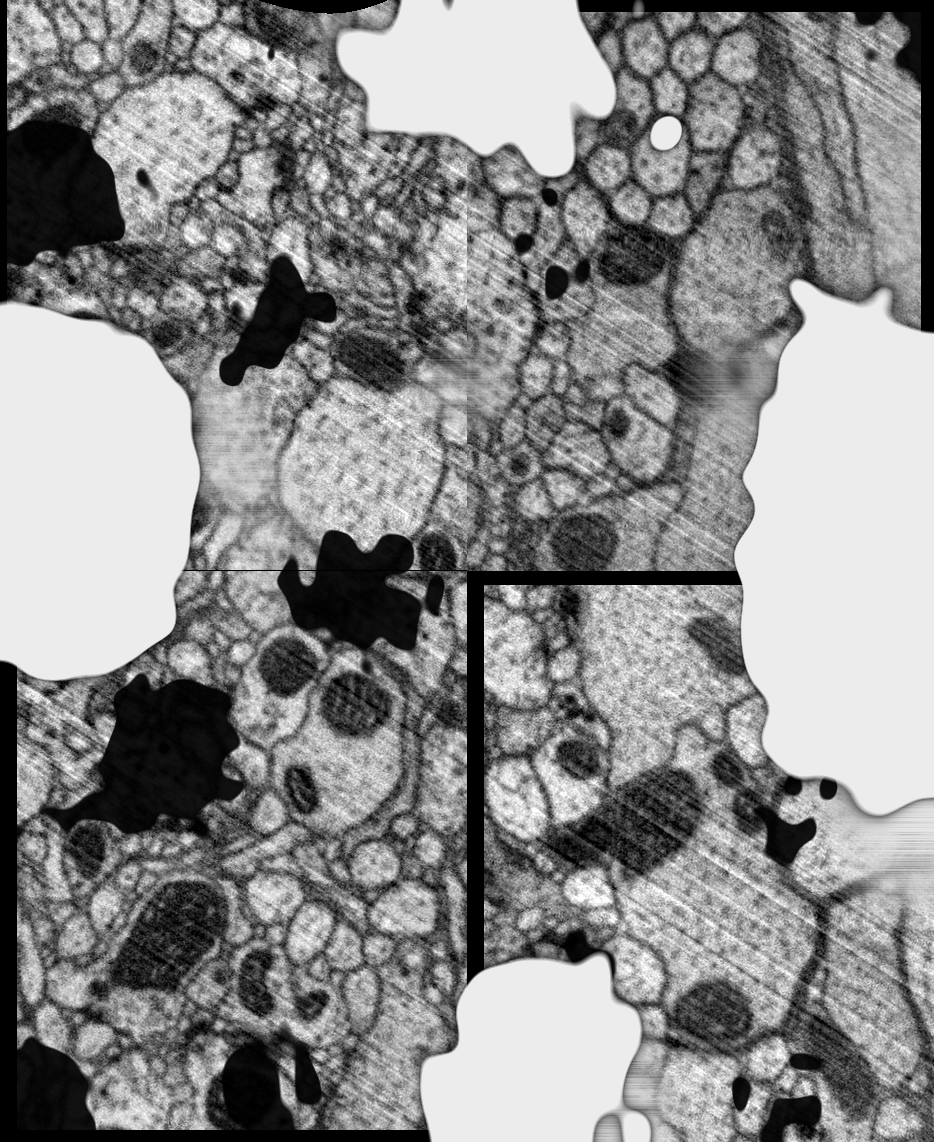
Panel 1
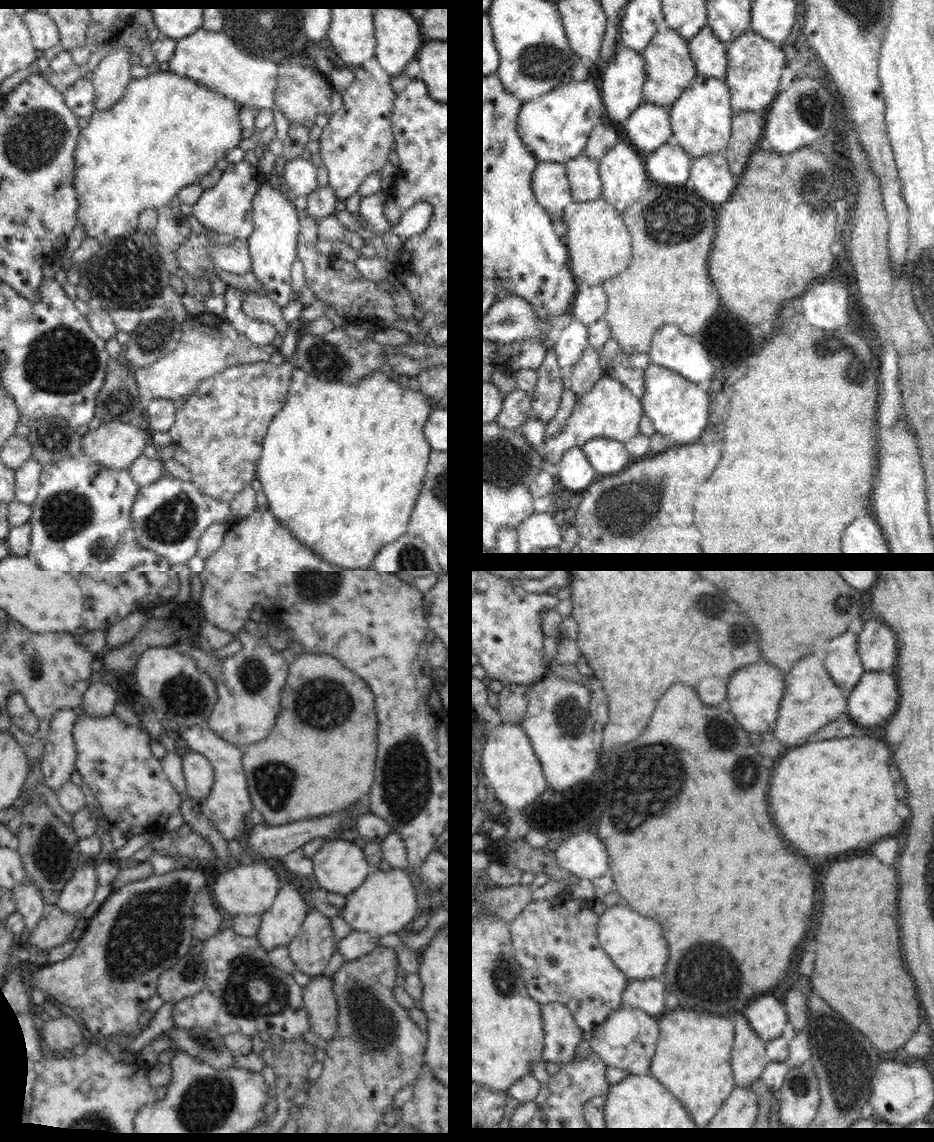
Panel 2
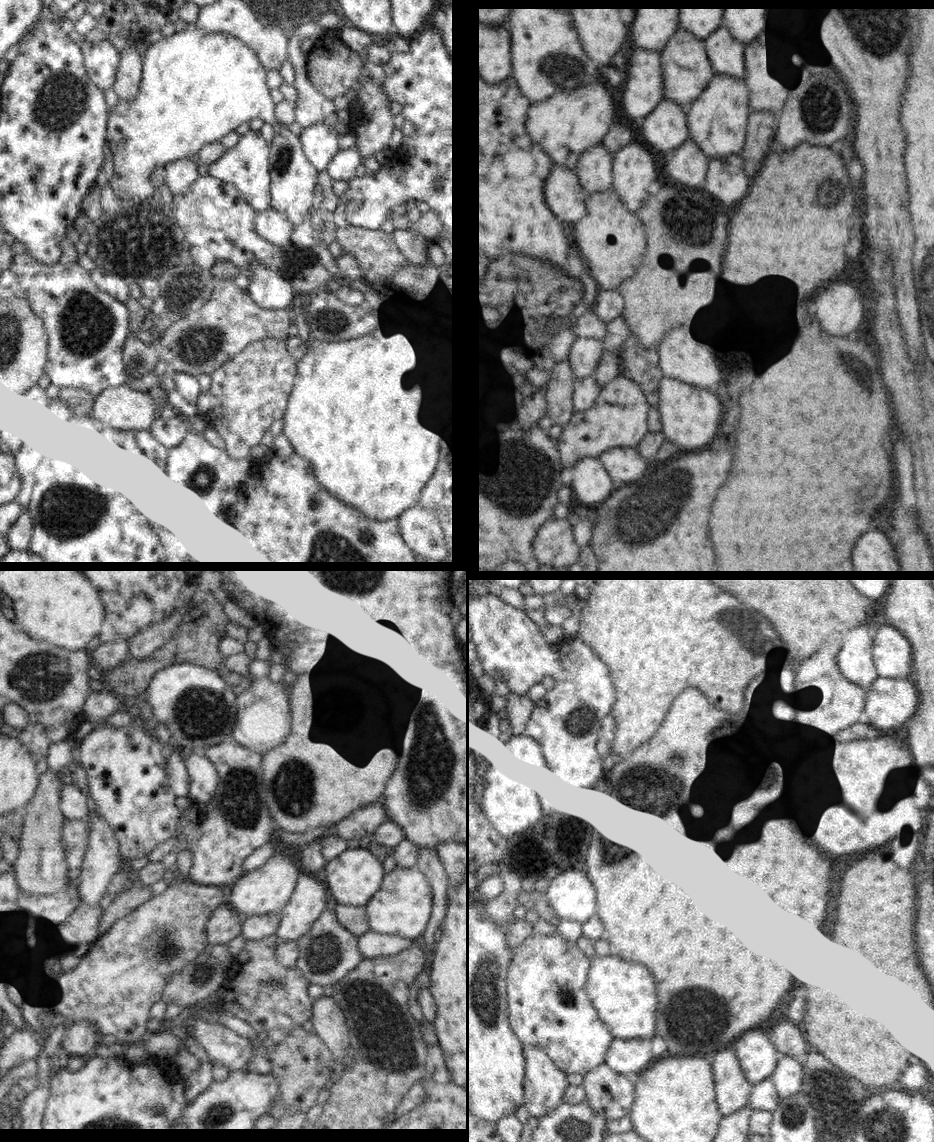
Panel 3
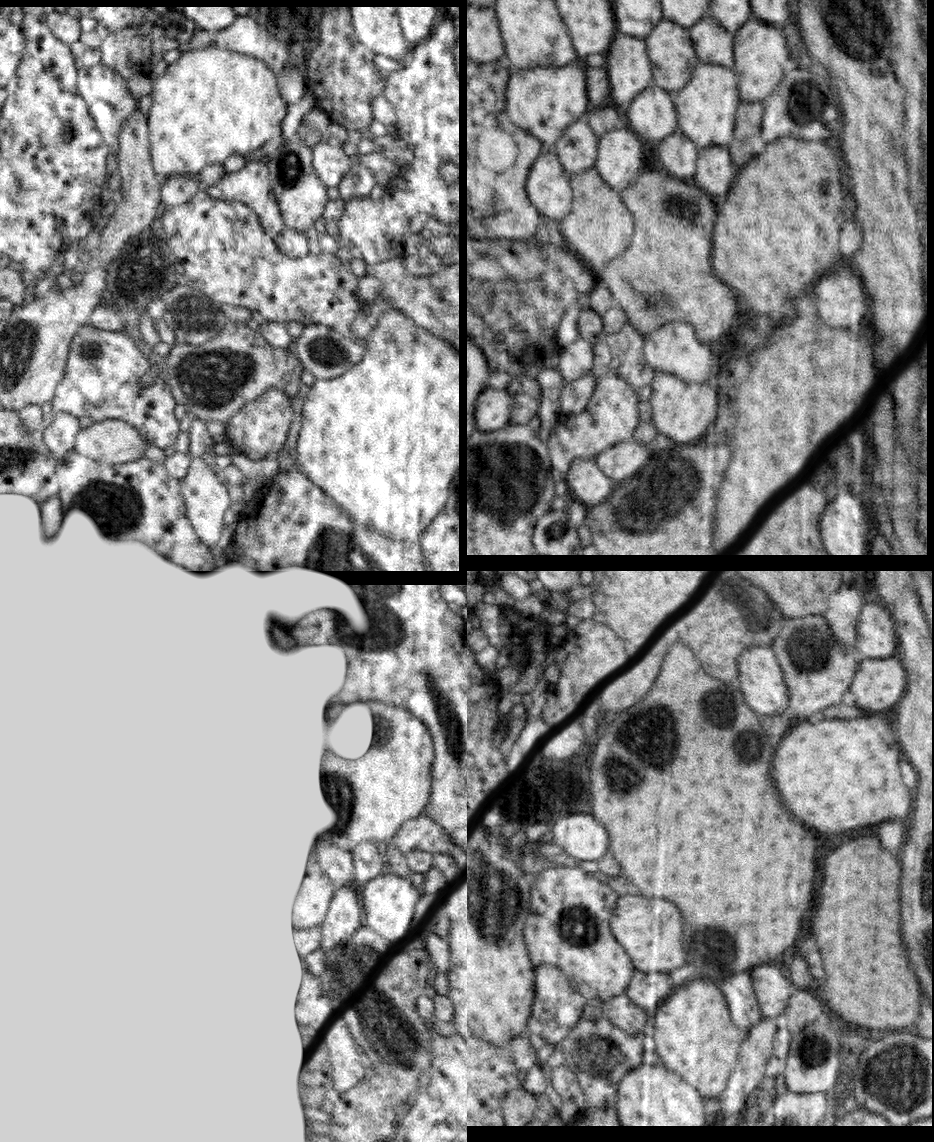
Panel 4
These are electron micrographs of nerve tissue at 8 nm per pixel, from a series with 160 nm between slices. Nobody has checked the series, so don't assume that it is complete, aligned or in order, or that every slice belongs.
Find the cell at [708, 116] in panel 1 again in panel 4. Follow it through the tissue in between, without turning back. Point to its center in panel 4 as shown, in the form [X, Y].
[760, 49]

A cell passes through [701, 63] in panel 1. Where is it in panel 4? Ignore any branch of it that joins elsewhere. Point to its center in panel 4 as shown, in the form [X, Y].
[730, 5]

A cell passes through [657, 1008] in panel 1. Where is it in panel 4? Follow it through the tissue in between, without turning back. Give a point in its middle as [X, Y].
[648, 990]

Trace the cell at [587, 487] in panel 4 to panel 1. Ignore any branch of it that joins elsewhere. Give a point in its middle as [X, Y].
[533, 503]

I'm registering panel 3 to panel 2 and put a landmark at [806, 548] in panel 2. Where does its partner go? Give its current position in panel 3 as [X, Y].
[808, 564]

